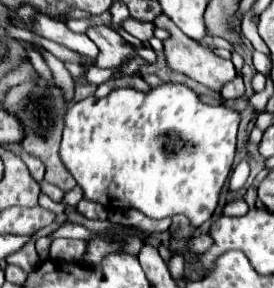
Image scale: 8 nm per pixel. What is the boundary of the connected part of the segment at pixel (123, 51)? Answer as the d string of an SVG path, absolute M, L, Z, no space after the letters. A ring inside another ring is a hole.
M90 28L86 34L100 50L96 58L98 68L114 68L120 66L124 60L138 56L136 48L130 42L126 42L120 34L116 34L116 30L112 28Z

